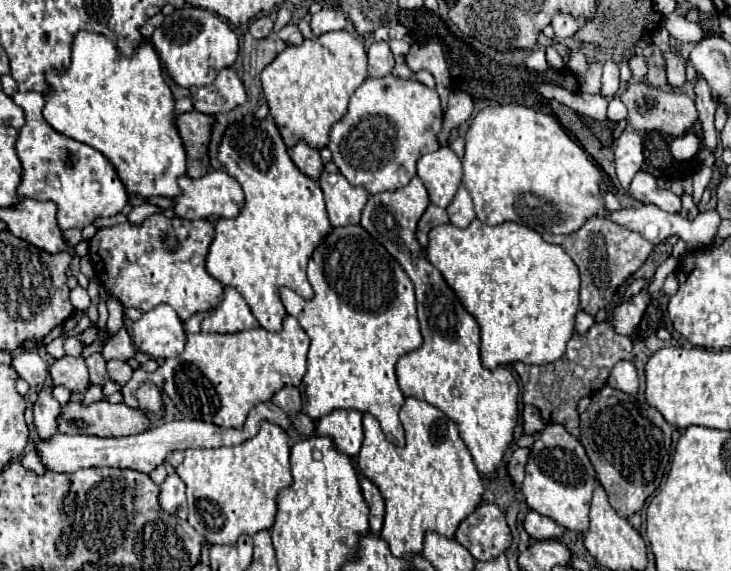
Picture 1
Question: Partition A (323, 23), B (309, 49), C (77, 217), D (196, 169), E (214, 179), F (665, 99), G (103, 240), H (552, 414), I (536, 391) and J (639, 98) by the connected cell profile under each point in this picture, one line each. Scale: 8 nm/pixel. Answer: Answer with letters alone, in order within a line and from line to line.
A
B
C
D
E
F J
G
H I

